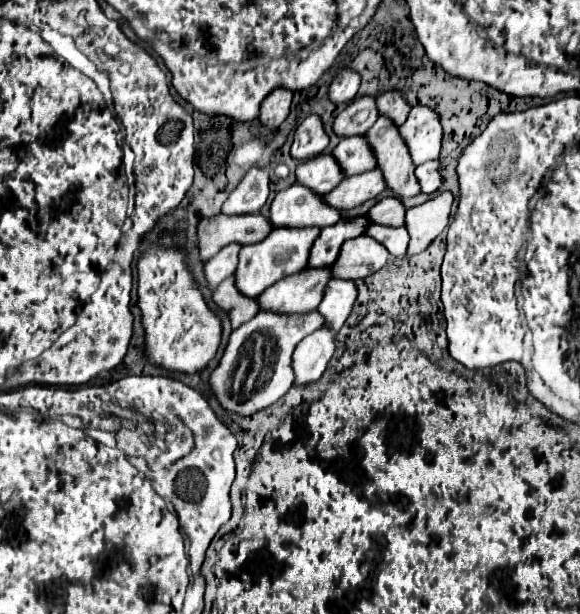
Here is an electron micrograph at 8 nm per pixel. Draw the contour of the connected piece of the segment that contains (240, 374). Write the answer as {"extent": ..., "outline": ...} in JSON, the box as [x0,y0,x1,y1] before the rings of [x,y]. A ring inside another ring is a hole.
{"extent":[210,310,322,416],"outline":[[[260,310],[252,320],[230,334],[228,346],[218,368],[210,376],[210,388],[226,410],[250,416],[276,400],[280,400],[294,382],[292,354],[302,338],[322,326],[322,314],[312,310],[308,314],[278,314]]]}

